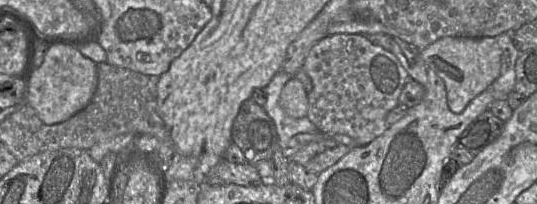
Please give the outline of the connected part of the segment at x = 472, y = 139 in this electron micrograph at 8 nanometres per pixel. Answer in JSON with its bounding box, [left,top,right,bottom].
[457,109,504,156]

